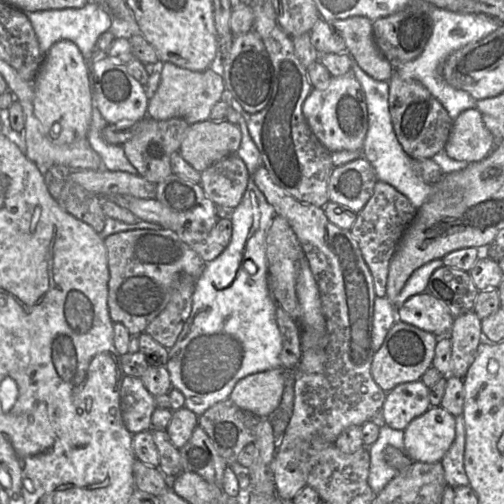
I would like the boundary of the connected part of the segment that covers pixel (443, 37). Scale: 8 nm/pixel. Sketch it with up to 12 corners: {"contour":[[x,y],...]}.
{"contour":[[431,7],[422,53],[394,69],[421,82],[452,120],[476,99],[440,66],[454,51],[494,32],[498,19]]}

